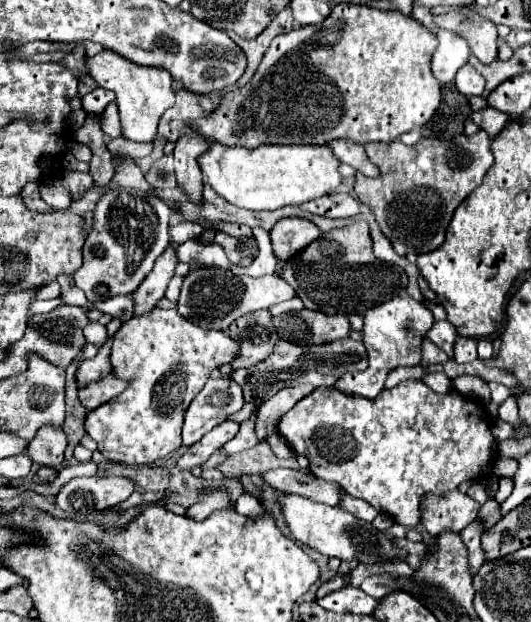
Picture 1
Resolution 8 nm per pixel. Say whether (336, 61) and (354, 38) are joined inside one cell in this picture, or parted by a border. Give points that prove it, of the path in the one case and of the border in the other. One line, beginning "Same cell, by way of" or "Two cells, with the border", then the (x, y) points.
Same cell, by way of (340, 48)

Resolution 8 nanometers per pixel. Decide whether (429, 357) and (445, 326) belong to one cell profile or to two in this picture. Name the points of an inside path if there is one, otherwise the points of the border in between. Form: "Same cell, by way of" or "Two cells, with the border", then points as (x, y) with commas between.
Two cells, with the border (424, 338), (430, 339), (437, 347), (445, 351), (450, 358)

